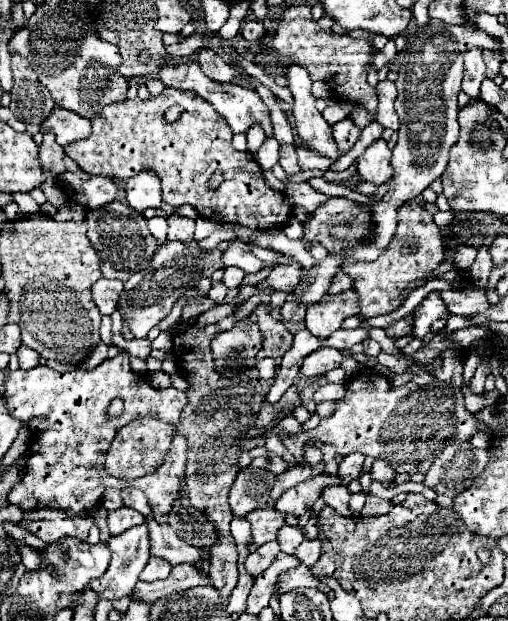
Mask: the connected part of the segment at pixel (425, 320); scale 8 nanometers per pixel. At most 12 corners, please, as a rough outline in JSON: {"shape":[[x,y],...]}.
{"shape":[[439,293],[415,307],[413,333],[423,339],[437,319],[449,319]]}

